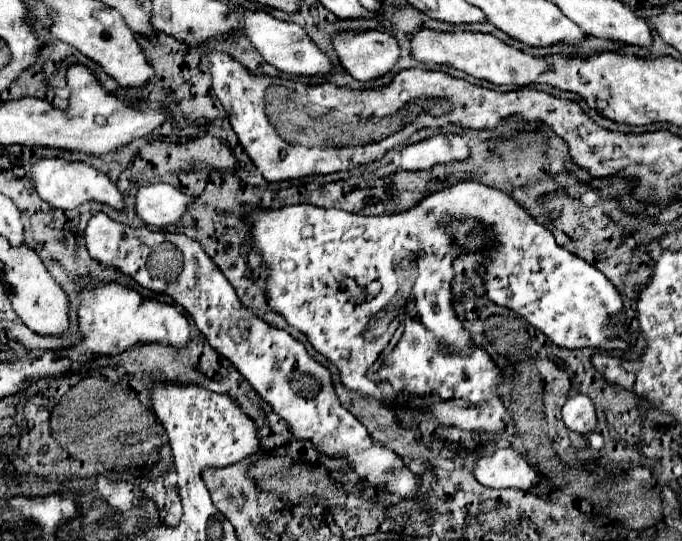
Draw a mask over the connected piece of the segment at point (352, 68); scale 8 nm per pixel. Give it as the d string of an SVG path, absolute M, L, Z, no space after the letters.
M379 30L339 34L335 50L341 66L359 82L377 80L389 74L401 58L397 40Z

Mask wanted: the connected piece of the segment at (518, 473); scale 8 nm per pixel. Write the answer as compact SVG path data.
M513 448L483 454L473 466L473 476L489 488L531 490L539 482L537 472L523 460L521 452Z

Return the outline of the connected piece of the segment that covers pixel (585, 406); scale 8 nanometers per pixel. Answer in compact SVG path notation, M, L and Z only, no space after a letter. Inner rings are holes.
M573 396L563 406L563 422L569 430L575 430L579 434L589 436L595 426L595 408L587 396Z

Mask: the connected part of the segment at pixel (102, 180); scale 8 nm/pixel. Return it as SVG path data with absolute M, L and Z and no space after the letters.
M41 158L31 166L29 176L35 180L39 196L45 202L49 202L53 208L73 210L85 202L99 202L99 204L107 204L119 212L125 210L123 194L119 192L119 188L103 172L95 170L93 166L89 166L85 162L65 162L61 158Z

